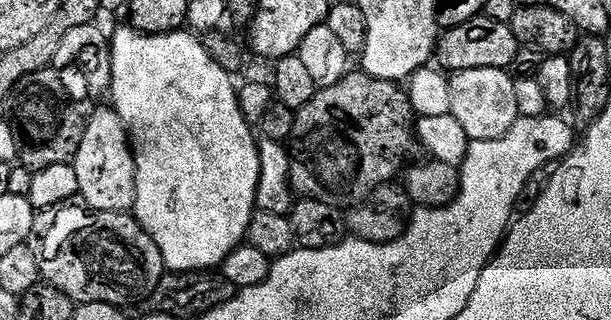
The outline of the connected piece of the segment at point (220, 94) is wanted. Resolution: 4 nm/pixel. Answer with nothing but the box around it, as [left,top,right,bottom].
[110,26,261,274]

